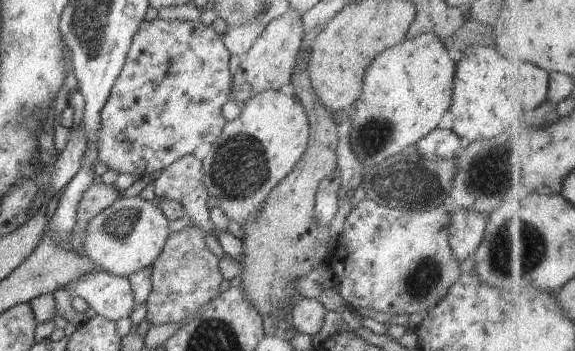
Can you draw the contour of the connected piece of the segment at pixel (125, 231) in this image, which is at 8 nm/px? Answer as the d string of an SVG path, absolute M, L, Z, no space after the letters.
M140 196L118 198L84 226L86 233L78 251L92 259L92 263L98 265L102 272L124 278L150 267L159 258L171 234L166 215L158 209L155 202L144 200Z

